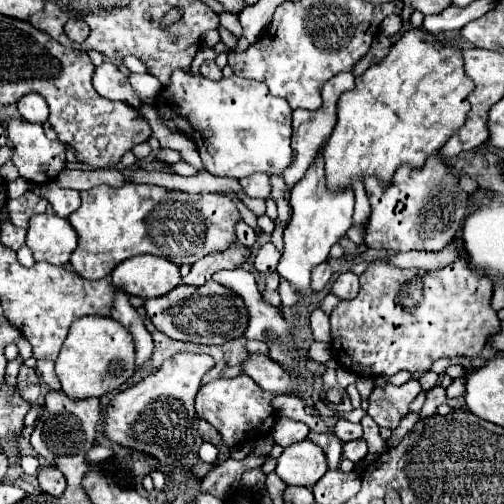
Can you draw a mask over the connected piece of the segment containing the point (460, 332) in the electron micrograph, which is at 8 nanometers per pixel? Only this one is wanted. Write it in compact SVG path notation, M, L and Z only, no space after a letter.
M460 258L458 262L436 270L404 270L388 262L370 262L370 266L360 276L360 294L354 300L340 302L332 314L332 358L346 370L362 378L372 376L394 376L400 370L408 372L428 372L430 366L440 358L466 356L474 358L482 352L488 336L500 330L500 320L496 310L490 306L494 286L486 274L470 268L470 264Z

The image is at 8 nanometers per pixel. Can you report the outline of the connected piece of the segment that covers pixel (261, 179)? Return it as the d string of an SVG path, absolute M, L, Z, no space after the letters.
M252 174L252 176L246 176L240 180L244 192L252 198L268 198L270 196L270 182L268 182L268 176L266 174Z

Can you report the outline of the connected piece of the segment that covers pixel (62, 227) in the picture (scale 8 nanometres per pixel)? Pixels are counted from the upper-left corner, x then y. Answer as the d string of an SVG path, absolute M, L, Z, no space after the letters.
M36 214L36 218L30 220L26 246L32 250L36 262L64 266L76 250L76 242L76 230L56 214Z

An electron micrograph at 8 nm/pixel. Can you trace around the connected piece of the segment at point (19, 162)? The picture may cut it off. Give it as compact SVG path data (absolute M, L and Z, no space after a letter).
M10 120L8 122L8 138L14 146L12 162L16 164L18 172L22 174L22 178L26 182L32 182L32 184L52 182L58 176L58 172L66 166L64 144L58 142L58 140L48 140L42 124L32 124L32 122L26 122L26 120Z

